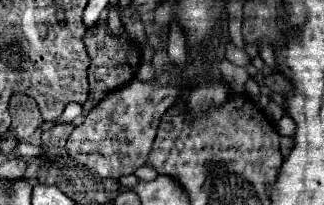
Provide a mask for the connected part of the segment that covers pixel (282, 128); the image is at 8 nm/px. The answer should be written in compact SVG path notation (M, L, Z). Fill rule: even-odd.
M285 114L277 123L276 123L277 132L281 136L293 136L296 129L296 124L293 119Z

